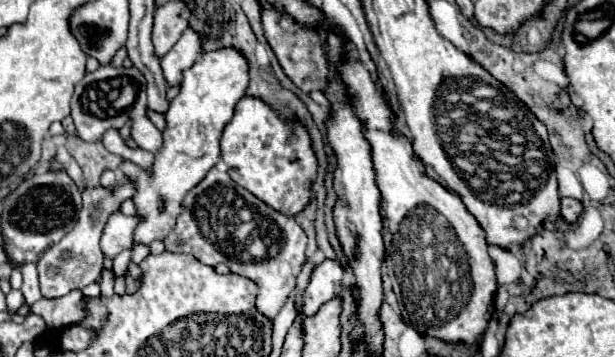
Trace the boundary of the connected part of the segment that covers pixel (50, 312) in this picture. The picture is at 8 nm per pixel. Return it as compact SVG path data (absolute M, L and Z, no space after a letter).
M75 290L57 300L41 298L29 308L29 312L43 316L47 326L53 326L59 330L59 328L65 328L69 324L77 324L79 320L83 320L87 316L87 304L85 304L83 292Z

